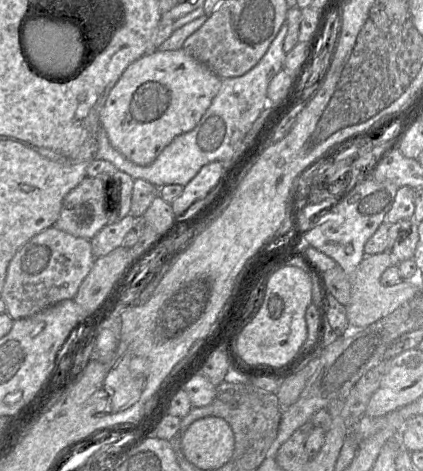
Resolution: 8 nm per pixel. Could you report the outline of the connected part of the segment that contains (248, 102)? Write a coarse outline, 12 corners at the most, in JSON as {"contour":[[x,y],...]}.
{"contour":[[285,21],[250,71],[222,79],[198,124],[149,165],[98,130],[96,158],[158,188],[236,156],[283,69]]}

